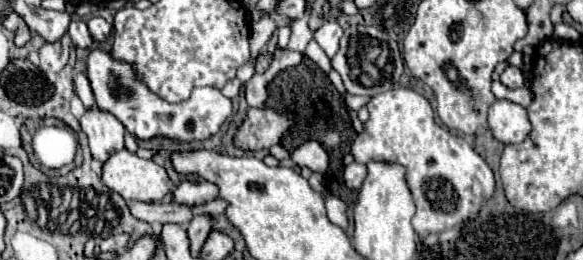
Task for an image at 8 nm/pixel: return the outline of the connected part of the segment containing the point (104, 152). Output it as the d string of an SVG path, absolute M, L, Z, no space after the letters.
M93 106L85 110L85 114L79 118L79 124L89 138L93 158L105 162L113 152L123 148L125 126L121 126L113 114Z

